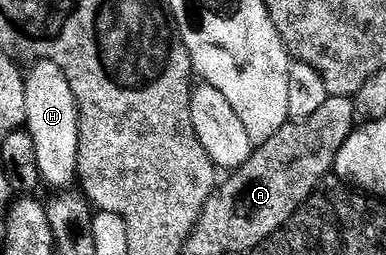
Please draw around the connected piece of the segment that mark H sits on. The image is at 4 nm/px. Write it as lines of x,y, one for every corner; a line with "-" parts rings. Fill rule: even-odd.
50,60
36,61
30,68
24,75
25,130
35,145
42,181
51,188
65,188
74,183
77,174
78,112
74,92
66,75

